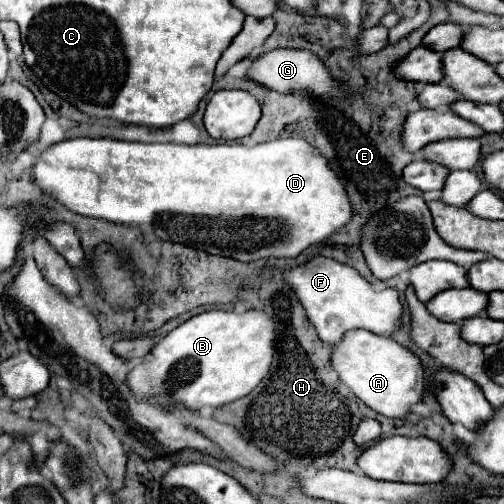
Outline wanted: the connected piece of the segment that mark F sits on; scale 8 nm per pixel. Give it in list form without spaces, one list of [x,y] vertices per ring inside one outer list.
[[[315,256],[303,266],[285,270],[283,282],[291,288],[323,342],[337,344],[337,340],[341,340],[341,336],[353,328],[365,328],[379,336],[389,336],[399,326],[403,308],[397,290],[373,290],[371,284],[355,268],[337,260]]]

